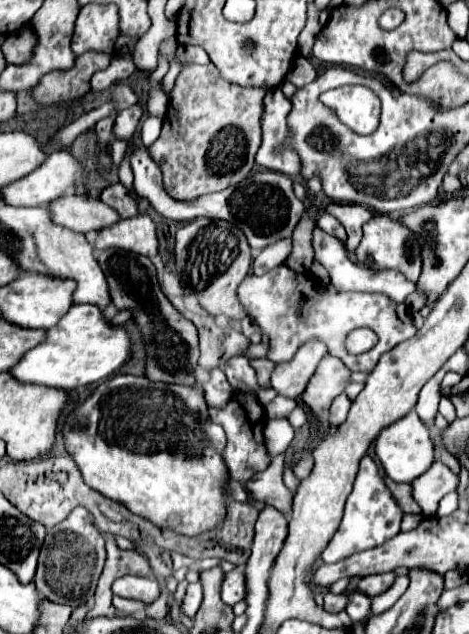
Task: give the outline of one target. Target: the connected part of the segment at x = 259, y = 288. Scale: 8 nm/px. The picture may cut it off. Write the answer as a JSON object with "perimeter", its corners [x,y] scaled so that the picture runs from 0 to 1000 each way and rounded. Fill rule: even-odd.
{"perimeter":[[[606,416],[576,426],[576,432],[529,435],[507,454],[507,470],[525,483],[529,498],[554,514],[559,527],[571,530],[576,549],[567,565],[588,574],[618,571],[644,543],[674,533],[687,536],[699,549],[712,549],[712,558],[738,571],[738,580],[746,587],[789,590],[806,574],[814,555],[887,527],[874,489],[857,479],[832,476],[832,470],[823,470],[819,464],[704,464],[657,429],[635,432]],[[768,514],[797,521],[806,530],[806,543],[776,558],[751,562],[733,552],[733,533],[746,521]]]}

